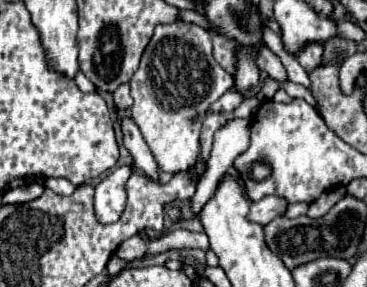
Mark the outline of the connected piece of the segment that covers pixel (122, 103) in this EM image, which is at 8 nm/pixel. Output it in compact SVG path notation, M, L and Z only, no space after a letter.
M121 84L121 86L113 92L113 98L115 98L115 106L117 106L119 110L131 108L133 100L131 100L131 94L129 94L129 84Z

